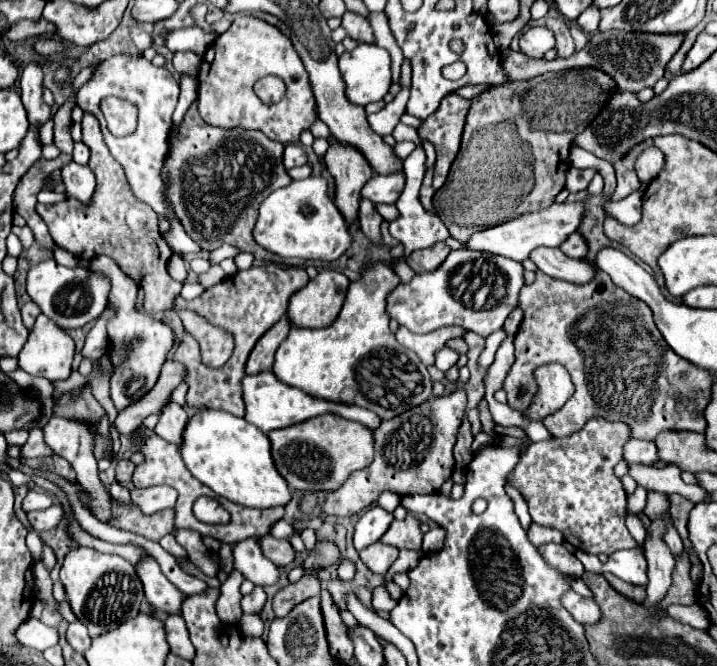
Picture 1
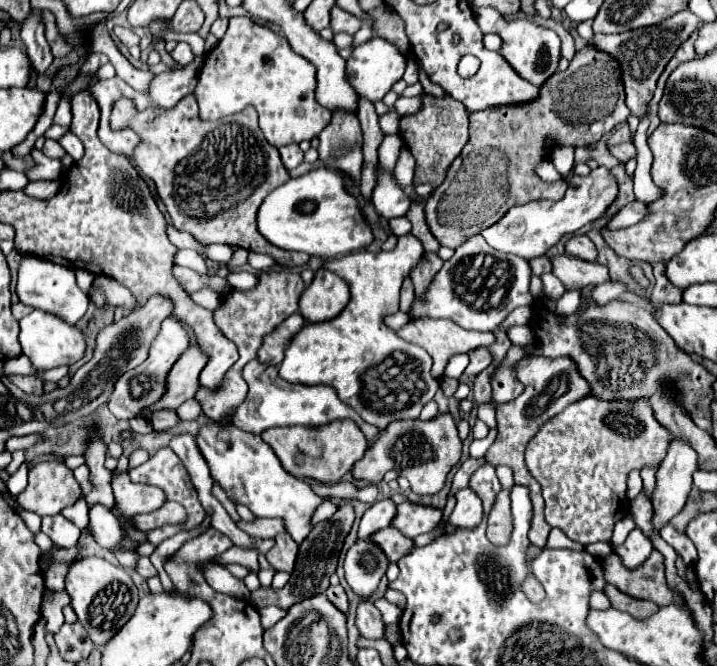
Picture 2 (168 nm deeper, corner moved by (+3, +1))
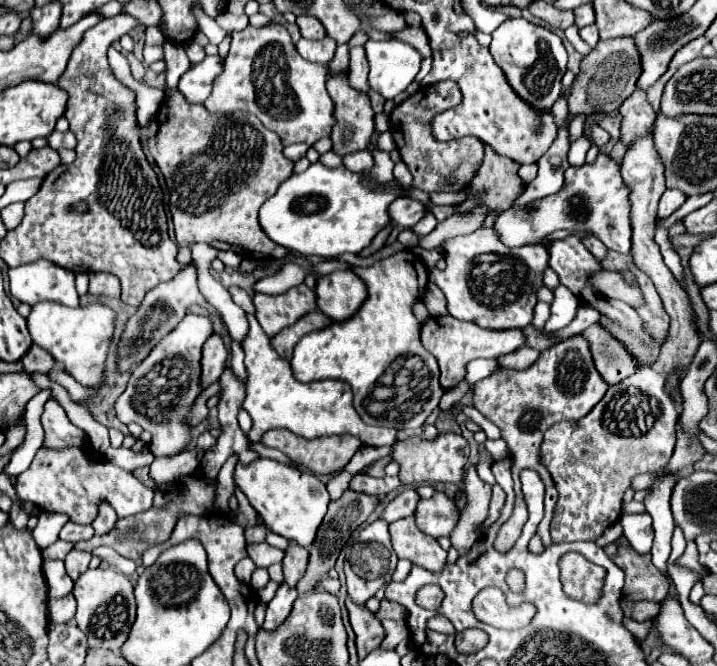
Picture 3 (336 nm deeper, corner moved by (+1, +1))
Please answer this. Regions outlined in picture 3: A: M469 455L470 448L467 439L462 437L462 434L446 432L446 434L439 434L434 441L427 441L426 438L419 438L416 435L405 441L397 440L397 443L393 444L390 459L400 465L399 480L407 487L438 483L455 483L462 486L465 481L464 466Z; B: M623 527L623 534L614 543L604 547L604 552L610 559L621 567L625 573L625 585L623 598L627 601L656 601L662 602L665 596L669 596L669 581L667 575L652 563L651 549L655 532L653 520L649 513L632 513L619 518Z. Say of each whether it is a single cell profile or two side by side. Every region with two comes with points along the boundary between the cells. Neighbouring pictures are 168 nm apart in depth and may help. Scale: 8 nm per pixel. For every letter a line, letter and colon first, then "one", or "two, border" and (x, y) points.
A: one
B: two, border (622, 534), (636, 551), (650, 553)

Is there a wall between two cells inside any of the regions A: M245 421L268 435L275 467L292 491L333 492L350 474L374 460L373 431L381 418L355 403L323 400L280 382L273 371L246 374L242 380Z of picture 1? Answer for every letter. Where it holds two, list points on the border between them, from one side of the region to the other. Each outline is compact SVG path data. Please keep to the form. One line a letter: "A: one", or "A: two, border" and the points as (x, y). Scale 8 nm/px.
A: two, border (372, 431), (358, 421), (334, 413), (323, 413), (286, 427), (272, 429), (268, 434)

